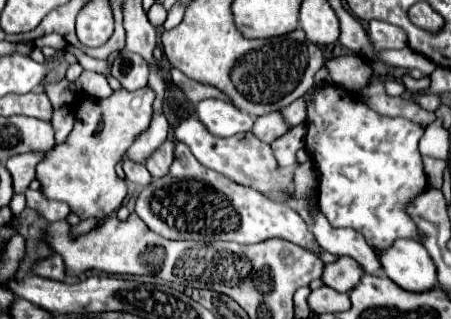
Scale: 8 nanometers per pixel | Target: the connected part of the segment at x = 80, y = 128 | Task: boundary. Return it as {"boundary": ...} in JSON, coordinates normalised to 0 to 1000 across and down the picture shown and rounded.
{"boundary":[[[319,273],[306,285],[257,285],[248,292],[248,304],[239,310],[177,310],[173,323],[173,298],[169,317],[160,329],[160,354],[169,367],[164,404],[155,411],[151,436],[124,461],[115,461],[111,473],[98,480],[98,498],[80,517],[80,561],[89,567],[89,605],[111,624],[111,630],[142,630],[155,643],[155,655],[177,680],[177,687],[195,687],[195,680],[217,680],[231,687],[244,668],[253,668],[271,624],[279,618],[279,574],[262,561],[257,549],[257,511],[266,505],[266,492],[279,480],[279,467],[293,455],[297,429],[306,417],[315,417],[328,386],[333,386],[333,361],[337,361],[337,323],[341,323],[341,285]]]}

